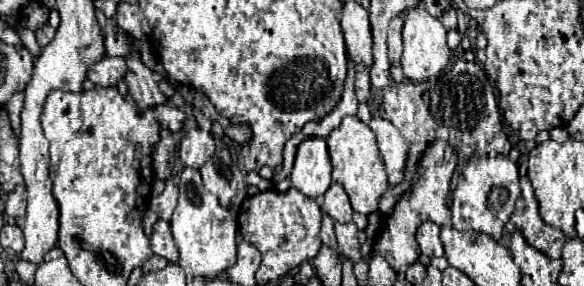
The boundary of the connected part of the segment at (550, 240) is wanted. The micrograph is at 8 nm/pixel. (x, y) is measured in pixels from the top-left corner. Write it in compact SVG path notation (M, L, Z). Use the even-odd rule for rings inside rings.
M521 180L521 190L523 190L523 196L517 200L515 212L505 226L505 236L509 236L517 228L523 232L525 240L531 246L535 246L549 258L559 258L561 248L567 240L565 234L543 222L543 218L539 216L539 204L537 204L537 198L533 196L533 188L529 180Z

